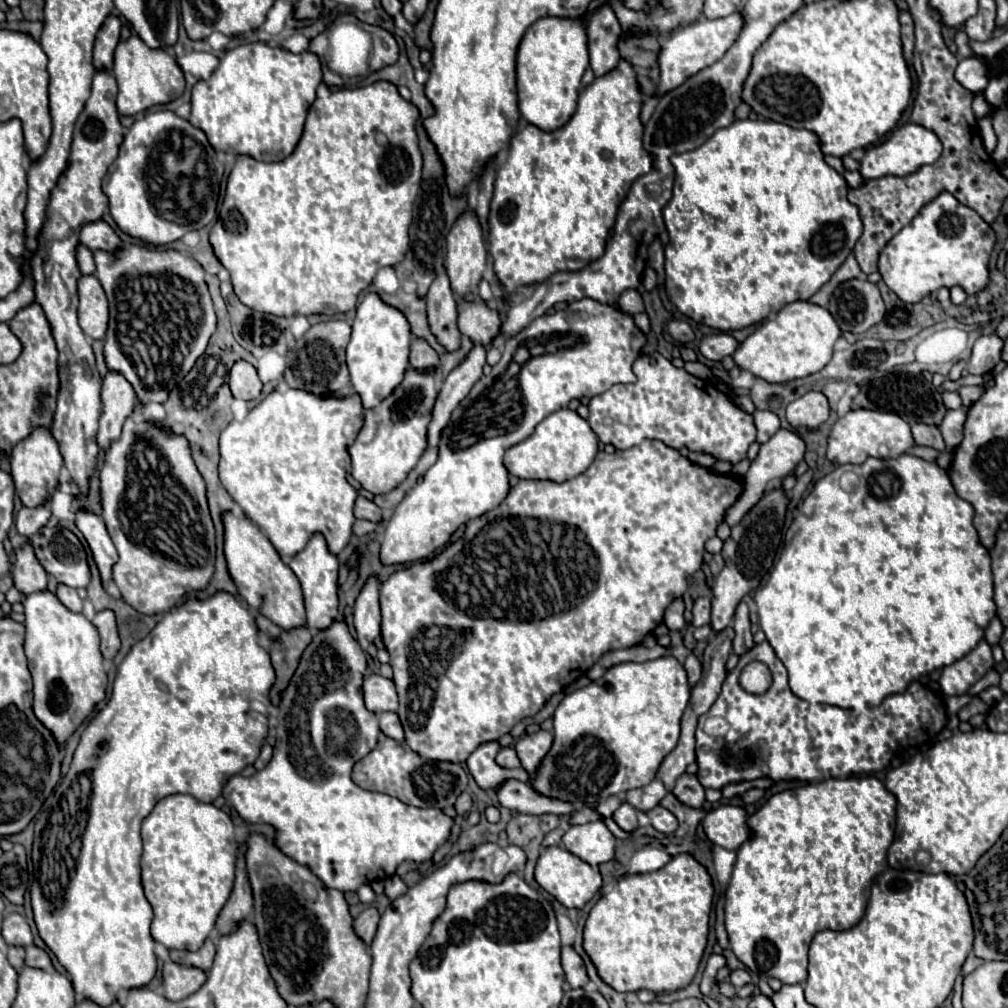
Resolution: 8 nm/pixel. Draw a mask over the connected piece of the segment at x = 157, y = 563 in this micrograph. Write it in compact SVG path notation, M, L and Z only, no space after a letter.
M127 419L121 439L105 453L105 465L101 467L99 477L105 521L91 511L77 511L77 529L89 543L103 587L107 589L113 577L123 601L145 615L167 613L189 593L203 591L215 571L215 529L205 499L205 483L191 459L187 439L181 435L165 435L149 421L133 423Z

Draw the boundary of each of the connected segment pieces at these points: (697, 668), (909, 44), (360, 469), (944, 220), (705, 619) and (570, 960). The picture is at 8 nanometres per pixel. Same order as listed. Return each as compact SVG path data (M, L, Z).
M689 653L687 661L685 661L685 671L687 671L687 675L689 675L689 685L695 687L695 683L701 679L703 665L701 665L701 661L699 661L693 653Z
M901 11L899 15L901 21L901 41L903 41L903 55L907 61L913 57L913 47L915 47L915 35L913 35L913 19L907 11Z
M407 369L403 383L393 391L393 395L387 397L377 409L365 411L363 427L349 453L353 461L351 475L369 493L383 495L393 491L423 455L427 445L427 425L431 421L431 407L437 397L435 381L435 373L423 375L413 369Z
M949 191L939 193L933 201L921 207L909 225L905 225L881 251L879 255L879 273L887 287L897 293L905 303L919 303L923 297L939 291L941 287L963 287L967 295L977 295L989 285L989 259L995 247L995 231L991 225L973 209L957 201Z
M699 597L693 605L693 627L707 625L711 619L711 601L707 597Z
M563 947L561 963L563 963L563 969L565 969L565 979L573 989L583 987L589 981L585 963L583 963L583 959L579 957L579 953L573 947Z

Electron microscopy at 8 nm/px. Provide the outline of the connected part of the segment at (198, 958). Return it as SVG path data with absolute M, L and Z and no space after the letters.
M205 939L201 949L197 949L197 951L171 949L169 955L179 965L189 965L189 967L199 967L203 971L209 971L213 965L213 959L215 959L215 943L211 939Z

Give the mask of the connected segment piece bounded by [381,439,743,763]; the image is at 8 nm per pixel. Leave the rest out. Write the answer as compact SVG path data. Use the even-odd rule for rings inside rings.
M645 439L641 445L625 451L599 451L585 473L565 483L533 479L519 481L515 487L511 487L511 491L497 509L469 521L465 535L453 545L449 545L439 557L427 563L413 563L407 569L395 571L381 585L381 635L391 655L389 663L395 673L393 681L397 685L399 695L397 715L403 723L407 745L425 759L465 763L467 757L479 745L487 741L497 741L499 737L509 733L521 719L539 713L551 695L563 691L567 685L577 681L583 675L583 669L587 673L589 667L597 663L603 653L611 649L627 649L641 645L645 635L649 635L663 621L667 605L687 591L689 575L699 571L703 565L705 541L717 535L717 527L725 521L727 509L735 505L741 493L743 481L739 477L719 475L707 467L691 463L677 449L667 447L663 441ZM451 595L461 595L461 605L453 603Z

